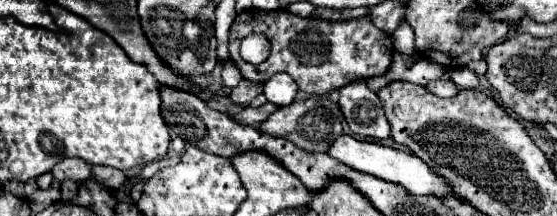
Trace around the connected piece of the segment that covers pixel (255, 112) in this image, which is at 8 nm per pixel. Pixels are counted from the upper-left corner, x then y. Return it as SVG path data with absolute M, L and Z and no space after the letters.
M266 102L264 106L260 106L260 108L246 108L242 114L238 114L238 116L234 116L240 124L246 124L246 126L254 126L254 124L260 124L260 122L264 122L274 110L278 110L278 106L274 106L272 102Z

